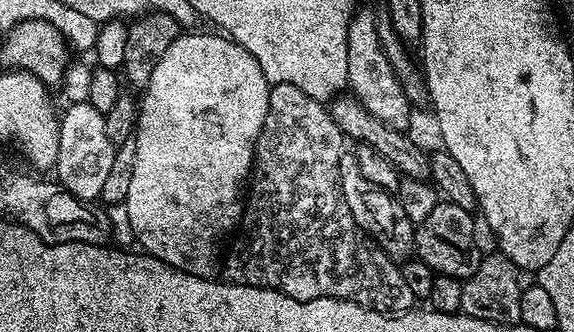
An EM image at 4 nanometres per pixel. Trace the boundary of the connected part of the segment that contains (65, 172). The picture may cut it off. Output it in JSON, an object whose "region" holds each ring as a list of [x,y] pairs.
{"region":[[[71,103],[69,106],[66,107],[67,111],[61,112],[60,115],[60,122],[59,122],[59,153],[56,155],[56,161],[54,163],[53,170],[58,173],[56,175],[57,182],[61,183],[62,188],[69,194],[74,196],[75,199],[80,199],[83,201],[94,201],[99,198],[101,193],[101,189],[103,188],[104,181],[107,180],[108,173],[111,172],[112,168],[112,161],[115,153],[115,145],[108,139],[107,130],[105,129],[105,114],[100,109],[96,109],[90,103]]]}

